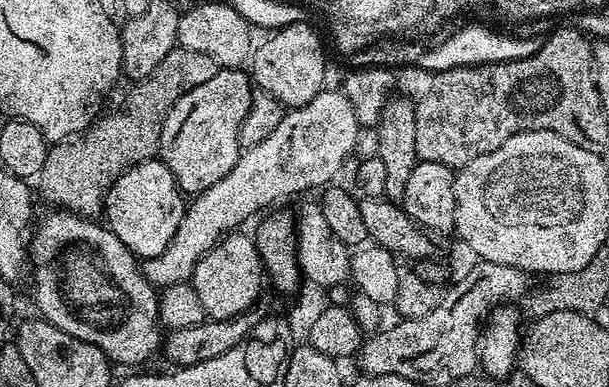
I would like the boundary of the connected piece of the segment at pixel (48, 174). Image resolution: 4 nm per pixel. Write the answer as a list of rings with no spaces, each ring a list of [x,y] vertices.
[[[177,45],[162,59],[162,64],[150,72],[150,76],[133,85],[136,87],[125,96],[124,103],[117,110],[101,113],[83,134],[55,143],[49,149],[38,175],[39,197],[41,194],[49,202],[49,207],[82,218],[99,219],[114,180],[139,162],[153,161],[159,155],[162,124],[170,108],[174,108],[183,94],[198,88],[198,84],[206,84],[217,69],[216,61],[206,56],[206,52],[194,52]]]

